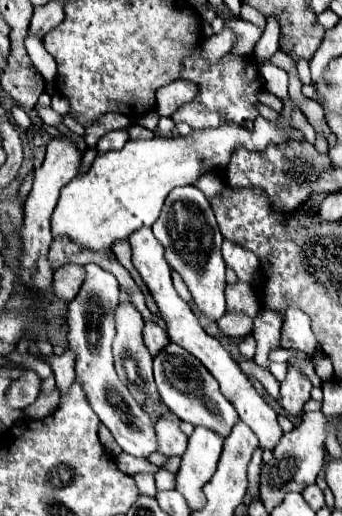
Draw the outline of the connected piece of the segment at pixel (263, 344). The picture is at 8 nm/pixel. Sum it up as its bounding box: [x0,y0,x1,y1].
[253,309,281,369]

